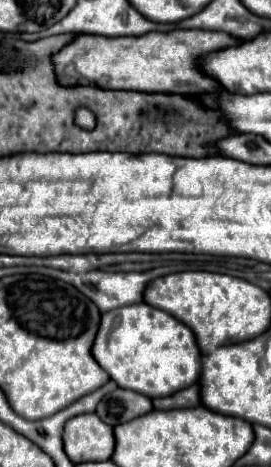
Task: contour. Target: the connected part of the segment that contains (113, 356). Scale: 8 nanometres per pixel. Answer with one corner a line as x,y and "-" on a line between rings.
145,302
103,312
91,354
119,388
147,394
149,398
173,394
199,380
201,354
191,328

